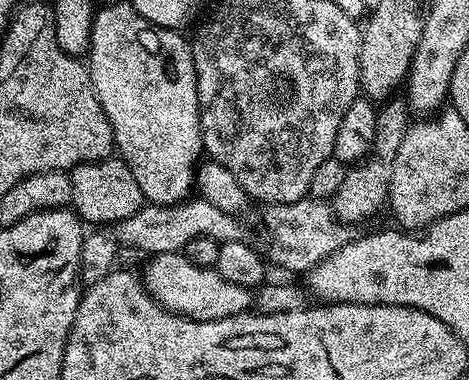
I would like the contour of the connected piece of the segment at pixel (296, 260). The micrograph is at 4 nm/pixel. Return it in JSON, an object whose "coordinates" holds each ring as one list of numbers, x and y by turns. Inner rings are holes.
{"coordinates":[[305,198,298,202,290,202,289,204,270,204,263,210,265,211,264,228,268,231,267,259,271,263,273,260,274,263,281,264,284,268,289,268,292,272,307,274,315,264,322,262,330,254,337,252,343,244,348,243,354,236,353,229,333,212,331,203,323,200]]}

